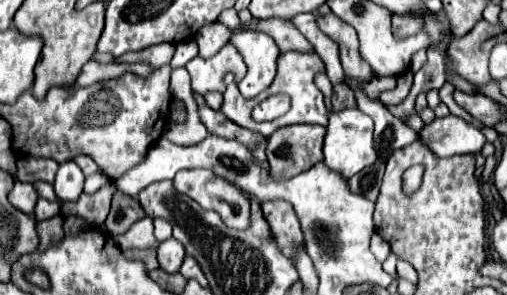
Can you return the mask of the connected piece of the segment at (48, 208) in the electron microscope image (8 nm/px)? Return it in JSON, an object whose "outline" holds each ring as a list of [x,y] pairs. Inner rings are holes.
{"outline":[[[38,198],[38,204],[36,204],[36,220],[46,220],[50,216],[56,216],[60,212],[60,206],[56,202],[50,202],[50,200],[44,200],[44,198]]]}

